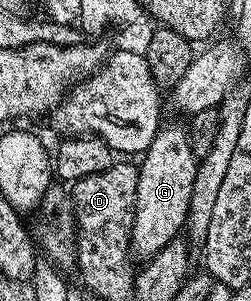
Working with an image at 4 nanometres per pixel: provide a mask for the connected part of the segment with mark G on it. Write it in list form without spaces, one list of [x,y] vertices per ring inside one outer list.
[[[164,124],[157,131],[153,143],[142,154],[138,162],[139,178],[137,179],[137,203],[135,204],[135,218],[133,219],[133,231],[131,232],[131,251],[136,258],[149,259],[165,247],[175,237],[184,232],[189,215],[189,199],[193,199],[193,179],[197,175],[199,162],[190,145],[188,130],[181,124]]]

